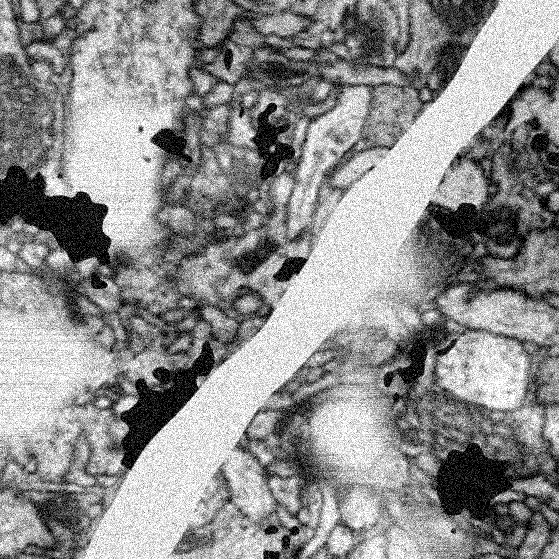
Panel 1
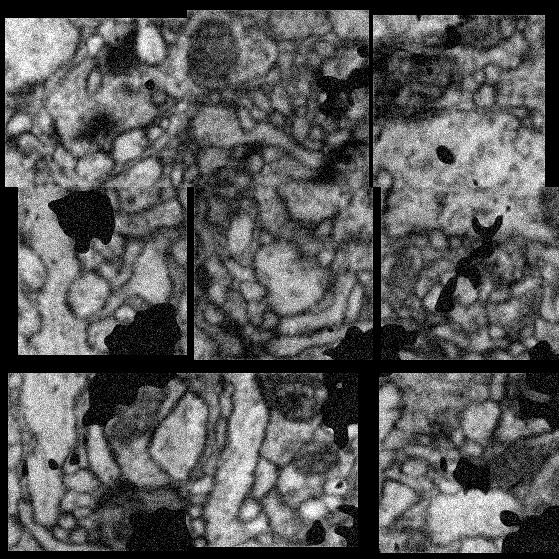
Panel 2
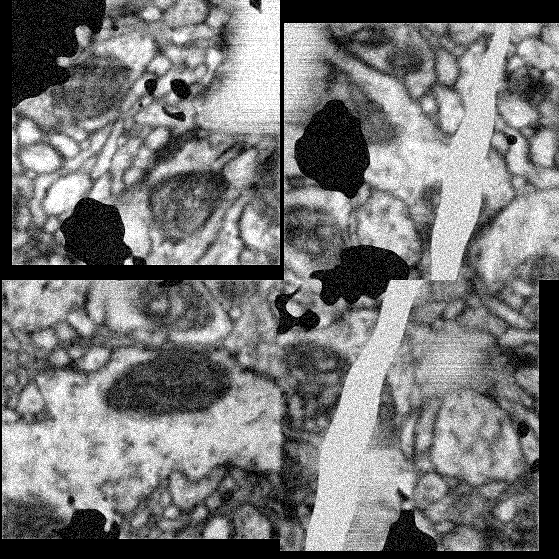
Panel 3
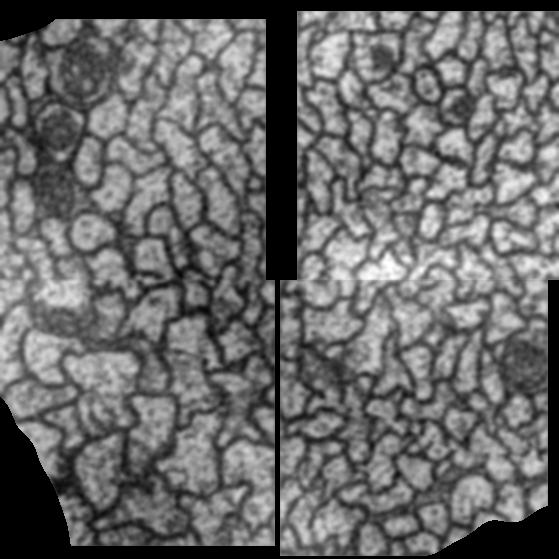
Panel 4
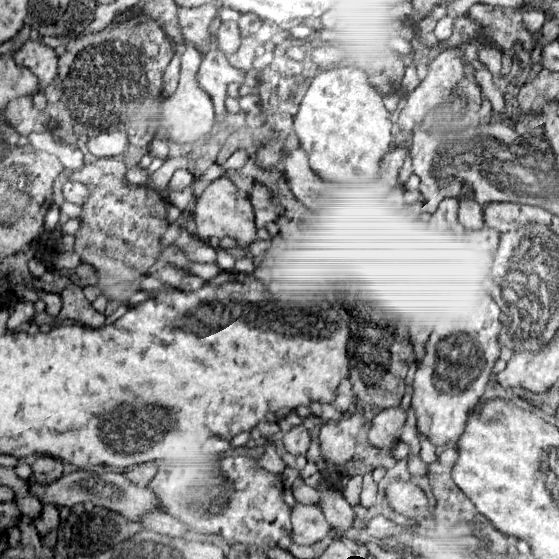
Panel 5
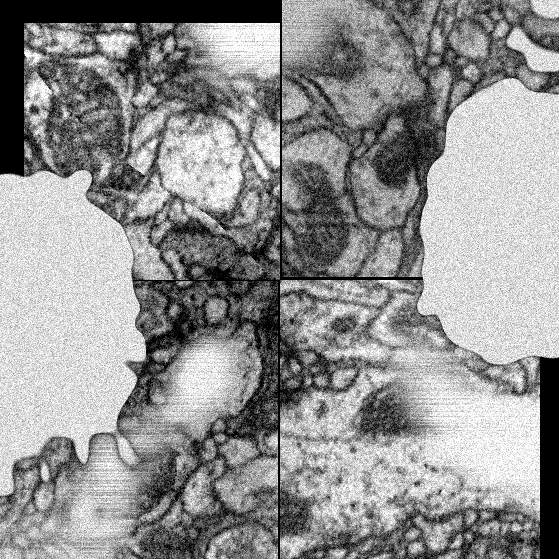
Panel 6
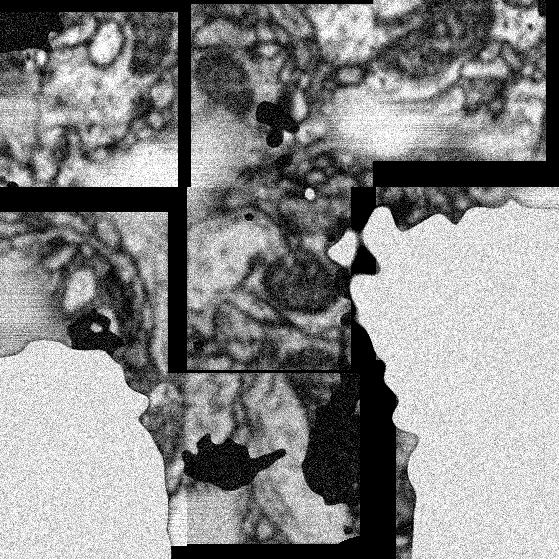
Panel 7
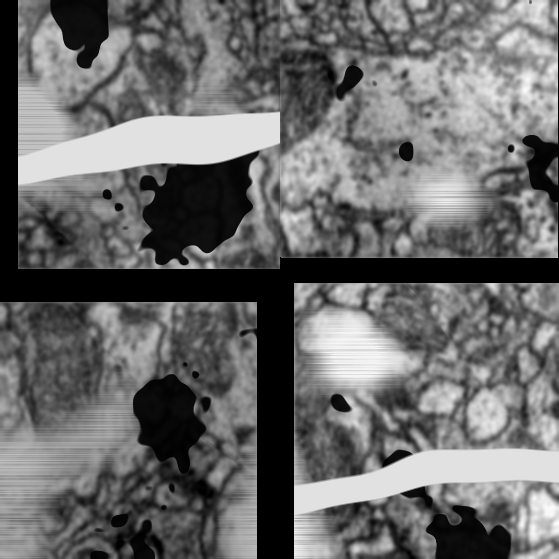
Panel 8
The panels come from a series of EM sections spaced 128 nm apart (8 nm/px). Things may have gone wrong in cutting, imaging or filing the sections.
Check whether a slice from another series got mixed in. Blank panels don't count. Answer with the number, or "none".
4

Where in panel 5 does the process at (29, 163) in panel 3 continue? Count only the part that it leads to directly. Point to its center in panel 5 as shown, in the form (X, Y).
(314, 192)

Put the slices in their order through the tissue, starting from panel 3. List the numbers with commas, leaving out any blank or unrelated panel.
3, 6, 5, 8, 2, 1, 7

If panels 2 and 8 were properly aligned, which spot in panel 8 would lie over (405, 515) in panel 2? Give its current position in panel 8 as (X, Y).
(427, 320)

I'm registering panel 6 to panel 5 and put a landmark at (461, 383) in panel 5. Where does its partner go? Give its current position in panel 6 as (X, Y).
(396, 139)

